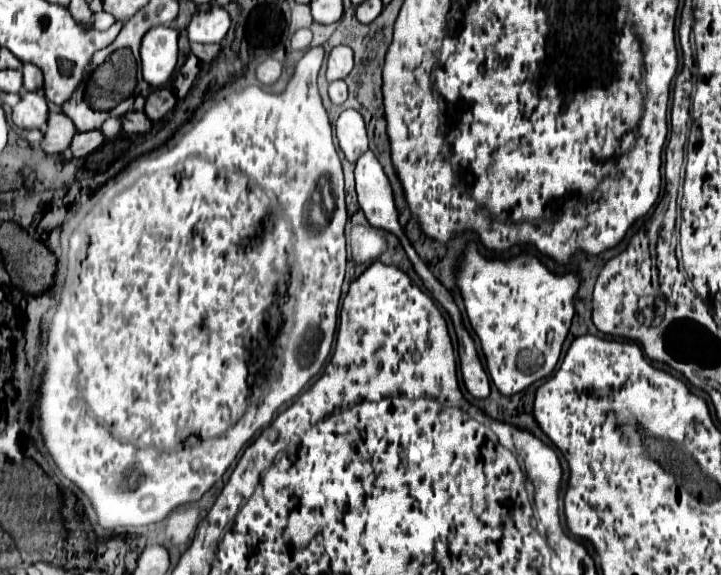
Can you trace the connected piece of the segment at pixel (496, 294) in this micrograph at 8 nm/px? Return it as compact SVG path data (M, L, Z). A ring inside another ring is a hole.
M471 244L459 270L457 286L487 358L489 376L501 394L517 394L555 370L575 314L573 300L579 288L579 274L557 276L539 258L527 254L507 262L489 260Z

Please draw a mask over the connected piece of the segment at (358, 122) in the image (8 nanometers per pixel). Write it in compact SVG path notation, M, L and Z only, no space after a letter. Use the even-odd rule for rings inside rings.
M343 110L335 126L337 126L337 140L345 158L355 164L359 156L369 150L363 116L357 110Z

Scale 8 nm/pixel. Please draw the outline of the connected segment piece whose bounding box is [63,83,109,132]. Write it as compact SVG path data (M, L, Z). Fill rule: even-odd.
M81 83L73 93L73 98L69 102L63 104L63 114L67 114L73 122L77 132L89 132L89 130L97 130L101 128L101 124L109 118L109 112L99 112L93 110L87 102L85 102L85 88L86 85ZM78 91L77 96L76 93Z

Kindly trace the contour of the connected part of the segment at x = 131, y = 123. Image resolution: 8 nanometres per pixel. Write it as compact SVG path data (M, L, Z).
M127 112L123 116L123 130L127 134L145 134L151 130L151 120L145 112Z

